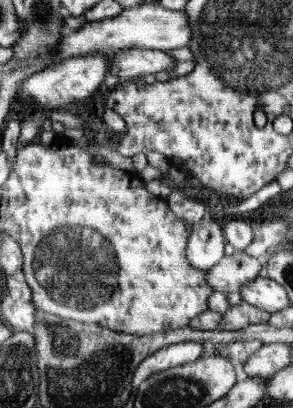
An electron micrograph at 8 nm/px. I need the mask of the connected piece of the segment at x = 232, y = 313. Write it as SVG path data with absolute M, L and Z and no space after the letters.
M241 301L239 305L231 305L227 311L221 316L220 329L217 329L218 334L224 335L226 330L239 330L247 328L256 328L262 322L267 322L270 317L270 313L255 307L255 305L249 305L247 301Z

